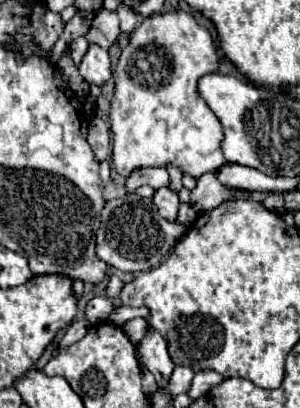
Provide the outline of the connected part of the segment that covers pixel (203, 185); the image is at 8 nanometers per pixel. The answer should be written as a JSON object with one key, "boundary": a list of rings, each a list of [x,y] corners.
{"boundary":[[[202,174],[196,180],[196,188],[192,190],[190,206],[198,214],[202,214],[202,212],[216,208],[218,204],[222,204],[224,200],[230,200],[230,198],[232,198],[232,188],[220,184],[214,174]]]}

